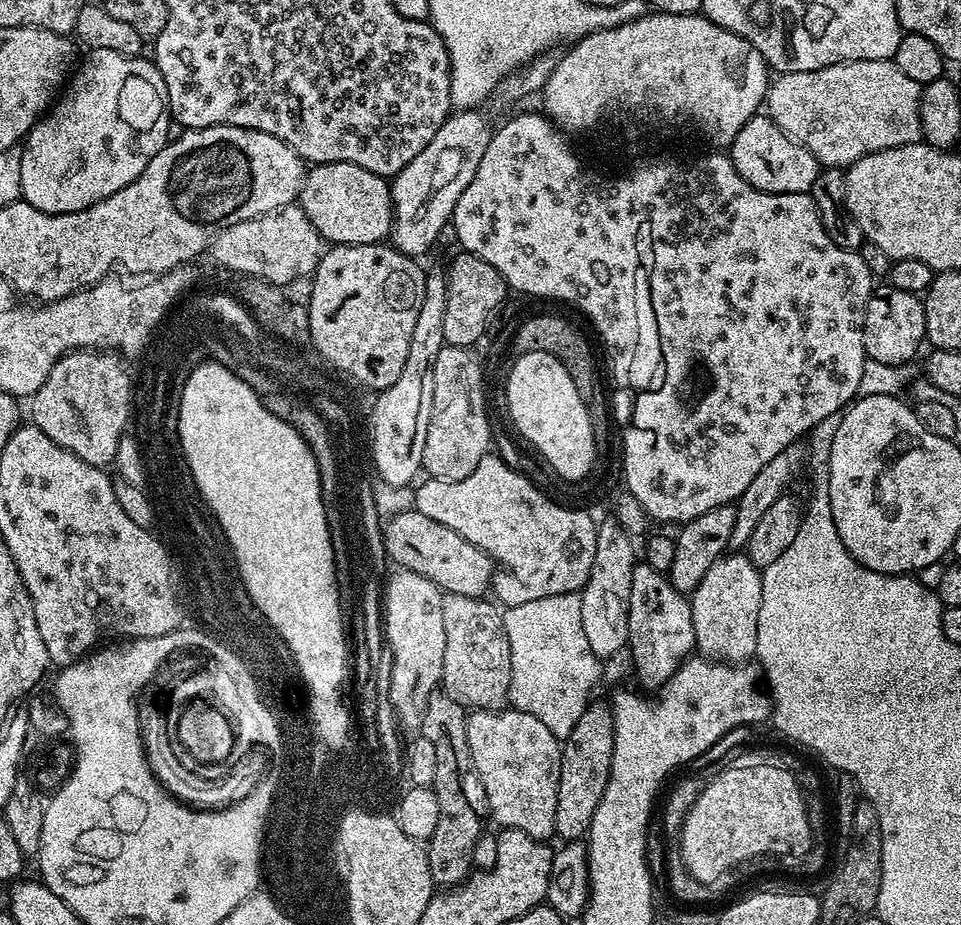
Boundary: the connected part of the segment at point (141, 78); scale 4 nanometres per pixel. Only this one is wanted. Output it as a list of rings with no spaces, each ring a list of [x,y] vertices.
[[[93,48],[87,55],[88,57],[85,60],[83,57],[79,61],[78,67],[71,73],[70,86],[65,87],[59,93],[54,106],[49,107],[48,111],[36,121],[35,126],[24,137],[22,147],[19,149],[20,195],[27,204],[34,206],[34,210],[42,210],[46,214],[70,214],[78,210],[86,210],[86,206],[94,206],[94,202],[102,202],[102,198],[110,198],[110,194],[114,194],[118,190],[122,190],[122,186],[134,182],[134,178],[138,178],[138,174],[142,174],[142,170],[146,170],[150,158],[154,158],[154,154],[158,154],[158,150],[162,150],[167,144],[166,128],[170,119],[168,91],[166,82],[162,82],[162,74],[156,68],[155,63],[151,59],[144,60],[145,58],[140,56],[114,54],[114,50]]]

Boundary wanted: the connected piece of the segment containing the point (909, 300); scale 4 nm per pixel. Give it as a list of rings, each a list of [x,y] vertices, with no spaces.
[[[891,286],[877,287],[864,307],[864,355],[874,362],[913,363],[920,343],[925,343],[925,330],[924,301],[917,293]]]

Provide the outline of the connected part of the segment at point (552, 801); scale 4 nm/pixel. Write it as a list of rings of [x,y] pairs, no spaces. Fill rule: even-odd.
[[[515,710],[473,711],[466,738],[470,742],[470,762],[476,767],[488,808],[499,827],[522,830],[535,840],[551,841],[556,836],[554,810],[558,810],[561,741],[534,714]]]

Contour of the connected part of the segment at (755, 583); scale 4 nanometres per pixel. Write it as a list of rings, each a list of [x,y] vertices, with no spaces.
[[[725,554],[716,559],[714,566],[706,570],[706,578],[691,592],[690,599],[699,655],[726,664],[742,664],[755,657],[762,572],[753,566],[747,554]]]

